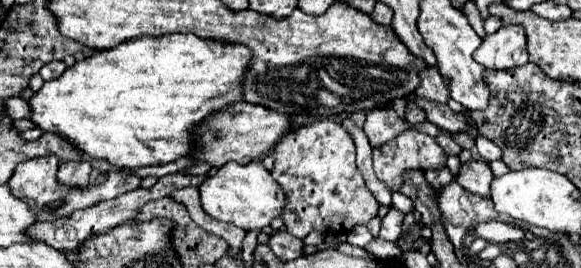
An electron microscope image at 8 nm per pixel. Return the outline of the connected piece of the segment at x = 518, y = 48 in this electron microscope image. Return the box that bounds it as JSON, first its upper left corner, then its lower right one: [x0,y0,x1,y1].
[474,24,528,70]

